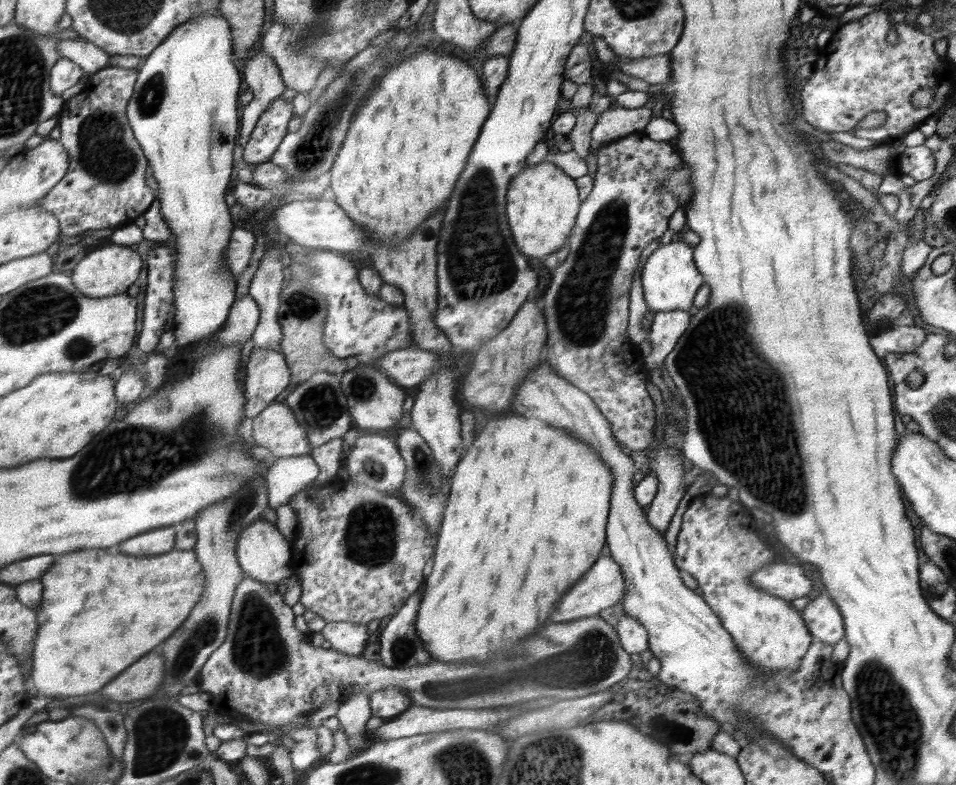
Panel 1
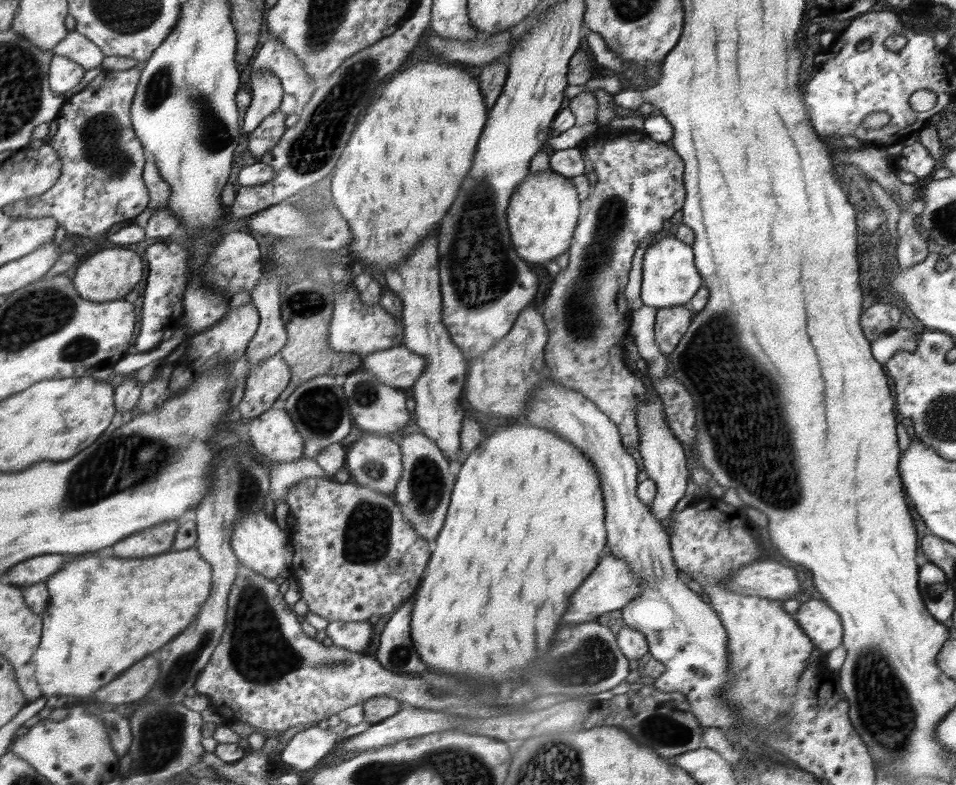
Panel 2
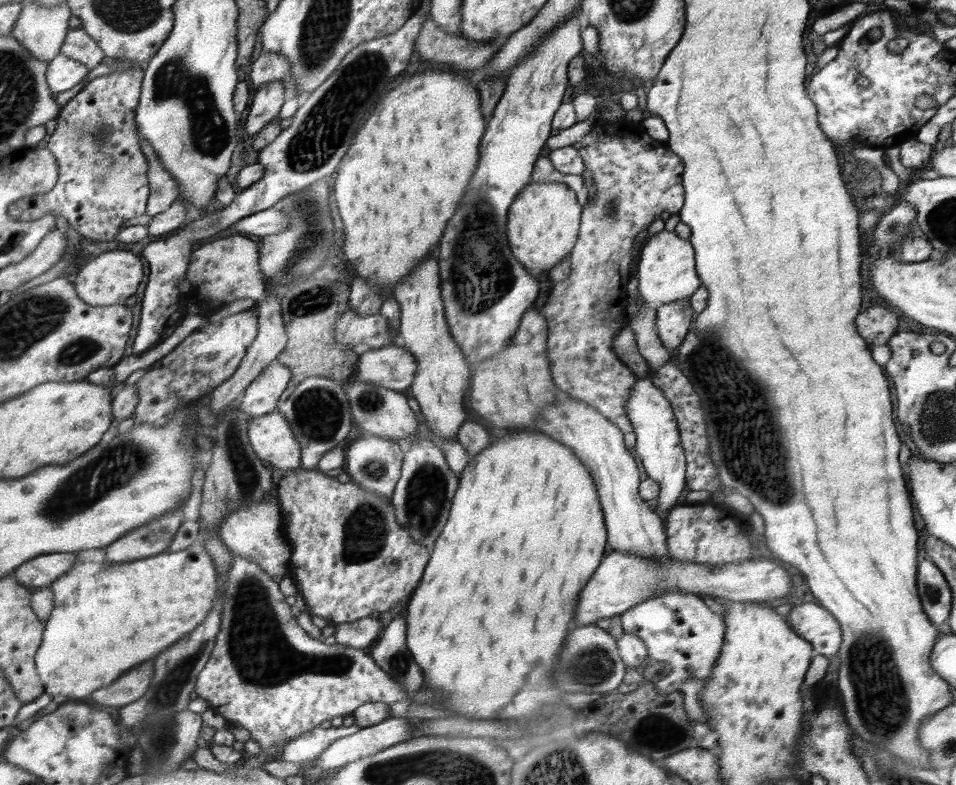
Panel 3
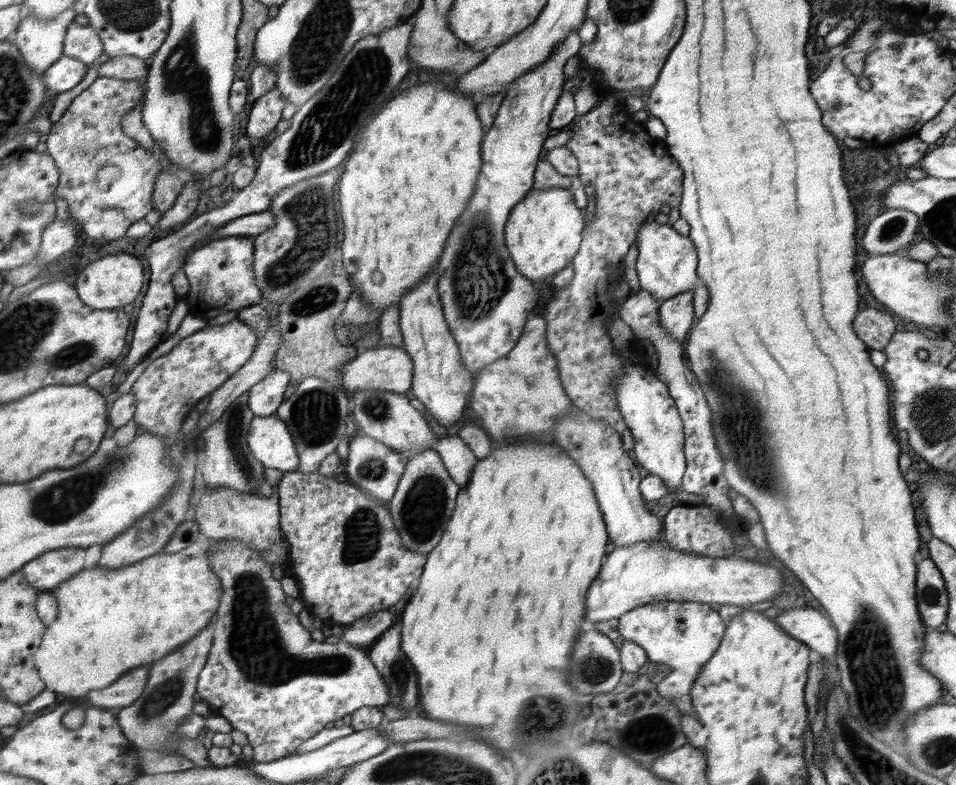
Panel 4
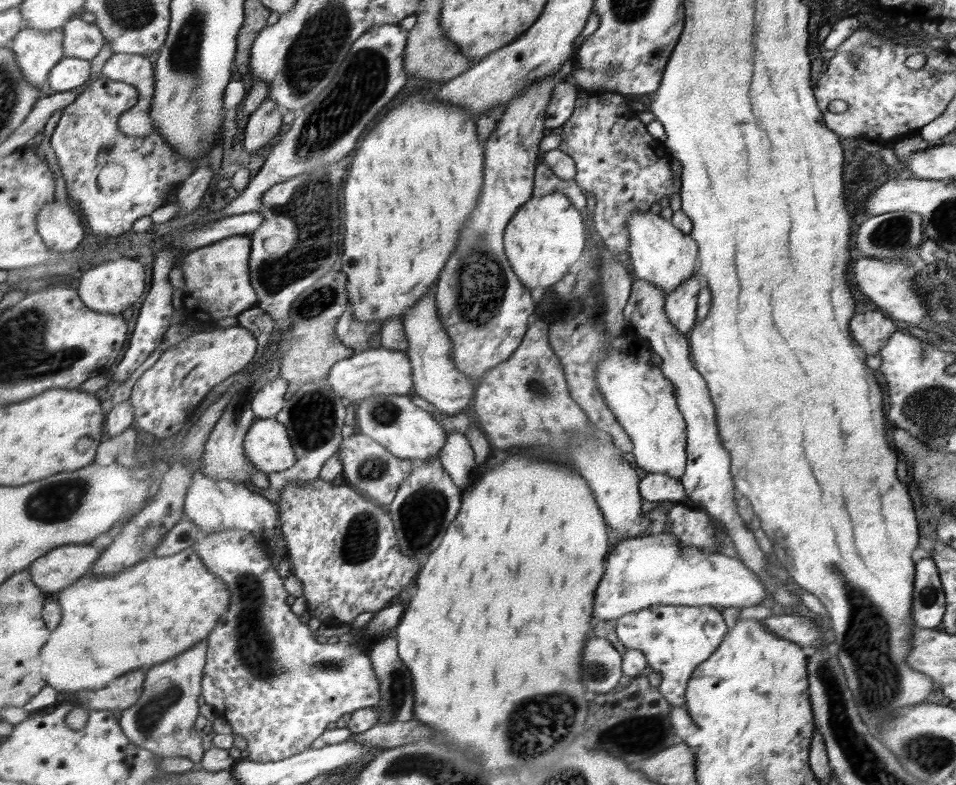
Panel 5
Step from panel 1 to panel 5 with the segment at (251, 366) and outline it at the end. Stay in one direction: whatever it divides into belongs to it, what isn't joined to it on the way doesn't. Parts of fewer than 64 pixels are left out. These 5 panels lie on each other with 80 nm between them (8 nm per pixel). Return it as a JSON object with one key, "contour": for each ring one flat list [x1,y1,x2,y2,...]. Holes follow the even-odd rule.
{"contour":[[282,376,276,380,264,383,264,387,255,393,250,409,259,418,272,418,278,414,284,405,284,395,288,390,288,382]]}

